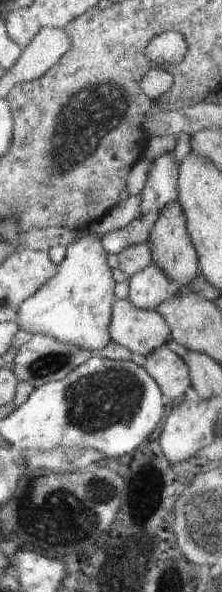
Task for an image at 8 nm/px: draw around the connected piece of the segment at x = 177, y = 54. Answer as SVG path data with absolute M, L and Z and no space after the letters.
M164 32L154 36L145 48L145 56L154 67L161 64L177 64L186 55L186 40L180 32Z

